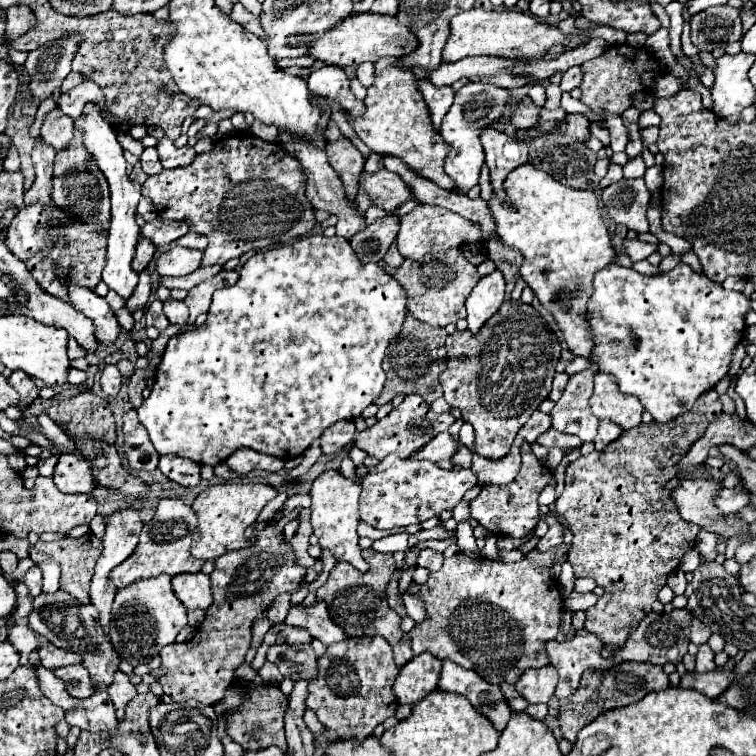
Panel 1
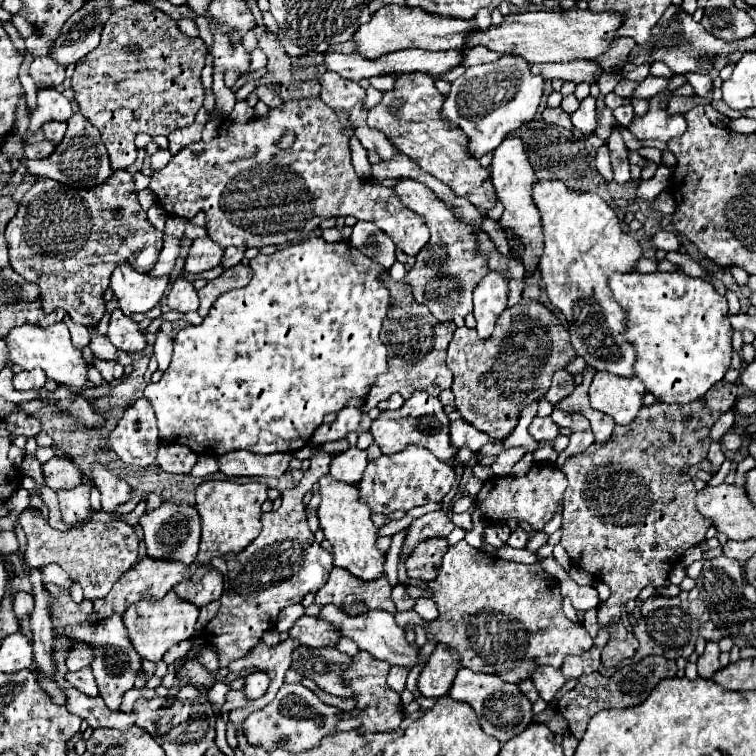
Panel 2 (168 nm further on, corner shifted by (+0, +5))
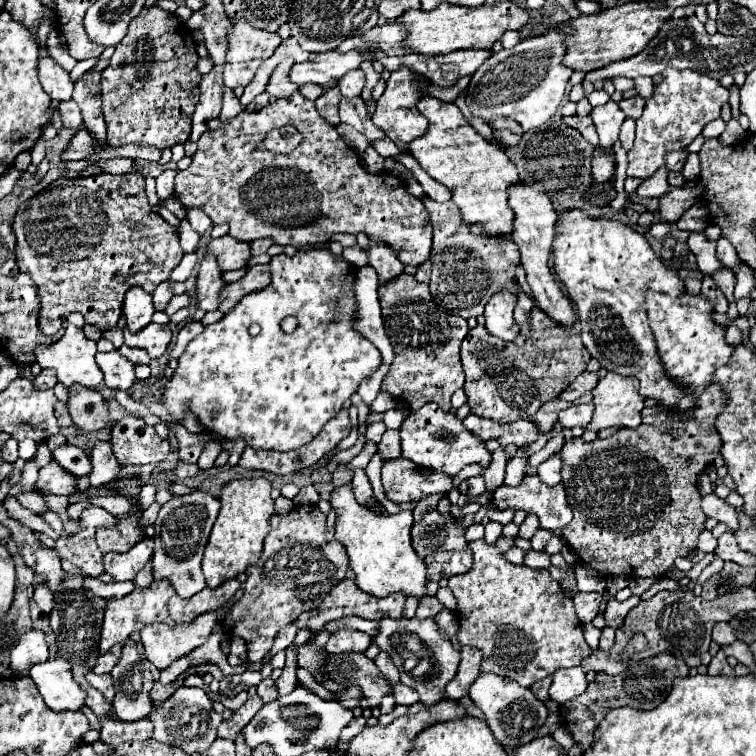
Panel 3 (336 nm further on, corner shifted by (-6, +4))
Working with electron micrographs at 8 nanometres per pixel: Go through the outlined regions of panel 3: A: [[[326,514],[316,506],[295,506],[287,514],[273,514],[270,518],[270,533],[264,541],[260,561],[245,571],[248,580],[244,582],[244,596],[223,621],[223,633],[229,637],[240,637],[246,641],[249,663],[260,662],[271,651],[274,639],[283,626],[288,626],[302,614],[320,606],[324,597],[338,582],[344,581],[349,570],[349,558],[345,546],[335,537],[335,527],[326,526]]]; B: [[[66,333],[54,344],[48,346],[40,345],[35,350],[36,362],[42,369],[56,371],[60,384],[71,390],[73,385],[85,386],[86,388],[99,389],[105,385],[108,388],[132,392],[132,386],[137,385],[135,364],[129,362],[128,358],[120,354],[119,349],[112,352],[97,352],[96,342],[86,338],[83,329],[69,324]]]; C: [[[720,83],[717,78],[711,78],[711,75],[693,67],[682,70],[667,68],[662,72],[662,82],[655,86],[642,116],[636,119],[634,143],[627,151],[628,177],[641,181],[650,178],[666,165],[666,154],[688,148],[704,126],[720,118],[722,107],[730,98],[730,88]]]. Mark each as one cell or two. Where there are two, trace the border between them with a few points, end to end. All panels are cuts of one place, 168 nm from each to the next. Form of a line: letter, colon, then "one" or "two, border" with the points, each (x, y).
A: one
B: two, border (97, 352), (94, 359), (103, 374), (102, 385)
C: one

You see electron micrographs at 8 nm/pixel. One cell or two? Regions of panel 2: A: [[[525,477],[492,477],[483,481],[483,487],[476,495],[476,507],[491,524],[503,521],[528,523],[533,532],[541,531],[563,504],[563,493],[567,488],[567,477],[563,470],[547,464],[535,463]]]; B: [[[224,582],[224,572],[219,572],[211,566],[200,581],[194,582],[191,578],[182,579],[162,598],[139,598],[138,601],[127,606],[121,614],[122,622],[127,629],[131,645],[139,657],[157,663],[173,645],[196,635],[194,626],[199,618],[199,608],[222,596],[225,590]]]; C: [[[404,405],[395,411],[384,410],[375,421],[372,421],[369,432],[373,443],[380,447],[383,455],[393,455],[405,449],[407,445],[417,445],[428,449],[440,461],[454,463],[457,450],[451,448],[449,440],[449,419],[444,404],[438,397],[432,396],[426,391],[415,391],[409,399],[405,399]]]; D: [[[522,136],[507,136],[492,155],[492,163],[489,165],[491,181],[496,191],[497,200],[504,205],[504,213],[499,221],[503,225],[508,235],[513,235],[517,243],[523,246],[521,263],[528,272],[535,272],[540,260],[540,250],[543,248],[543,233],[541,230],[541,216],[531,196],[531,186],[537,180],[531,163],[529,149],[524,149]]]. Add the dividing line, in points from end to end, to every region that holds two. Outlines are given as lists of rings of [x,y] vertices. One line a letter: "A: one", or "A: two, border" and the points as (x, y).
A: one
B: two, border (173, 590), (180, 598), (189, 600), (199, 607)
C: one
D: one

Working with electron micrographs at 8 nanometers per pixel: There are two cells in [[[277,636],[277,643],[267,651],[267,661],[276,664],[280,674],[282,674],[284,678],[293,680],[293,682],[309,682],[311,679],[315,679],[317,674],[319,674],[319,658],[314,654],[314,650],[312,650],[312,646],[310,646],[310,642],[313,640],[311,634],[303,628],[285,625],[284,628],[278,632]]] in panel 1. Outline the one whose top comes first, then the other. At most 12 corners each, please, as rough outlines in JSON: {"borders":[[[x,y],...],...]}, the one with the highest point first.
{"borders":[[[285,625],[277,636],[278,644],[290,646],[313,640],[307,630]],[[310,643],[278,644],[268,660],[284,678],[309,682],[319,674]]]}

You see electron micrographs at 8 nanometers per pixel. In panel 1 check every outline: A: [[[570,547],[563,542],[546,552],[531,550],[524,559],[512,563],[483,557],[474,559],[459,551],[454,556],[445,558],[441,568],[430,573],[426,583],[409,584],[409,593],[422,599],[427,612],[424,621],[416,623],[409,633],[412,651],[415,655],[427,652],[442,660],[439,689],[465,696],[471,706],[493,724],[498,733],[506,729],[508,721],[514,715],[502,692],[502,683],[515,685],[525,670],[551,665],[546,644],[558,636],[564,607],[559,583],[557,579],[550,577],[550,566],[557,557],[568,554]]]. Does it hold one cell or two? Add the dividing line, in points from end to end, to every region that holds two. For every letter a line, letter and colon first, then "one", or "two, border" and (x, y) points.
A: two, border (442, 661), (449, 659), (465, 669), (471, 669), (478, 673), (487, 681), (500, 685)

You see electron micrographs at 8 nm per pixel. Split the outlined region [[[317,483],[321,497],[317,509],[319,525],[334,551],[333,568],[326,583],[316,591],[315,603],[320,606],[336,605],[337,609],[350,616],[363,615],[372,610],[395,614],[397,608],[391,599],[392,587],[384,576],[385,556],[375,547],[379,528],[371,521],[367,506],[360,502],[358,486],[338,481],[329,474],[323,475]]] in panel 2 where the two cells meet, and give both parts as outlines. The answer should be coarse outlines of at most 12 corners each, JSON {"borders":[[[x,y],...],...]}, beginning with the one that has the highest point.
{"borders":[[[329,474],[317,515],[333,566],[384,576],[379,528],[358,486]],[[333,566],[315,603],[350,616],[395,614],[386,576]]]}

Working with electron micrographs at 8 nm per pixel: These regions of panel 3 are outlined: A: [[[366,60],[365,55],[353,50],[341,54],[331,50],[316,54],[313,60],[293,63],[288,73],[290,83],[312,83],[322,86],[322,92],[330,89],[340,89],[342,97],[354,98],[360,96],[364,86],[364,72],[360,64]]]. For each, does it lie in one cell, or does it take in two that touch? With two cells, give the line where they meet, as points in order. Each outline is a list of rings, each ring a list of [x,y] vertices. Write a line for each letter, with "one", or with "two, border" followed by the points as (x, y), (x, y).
A: two, border (359, 68), (348, 71), (336, 83), (336, 87)

